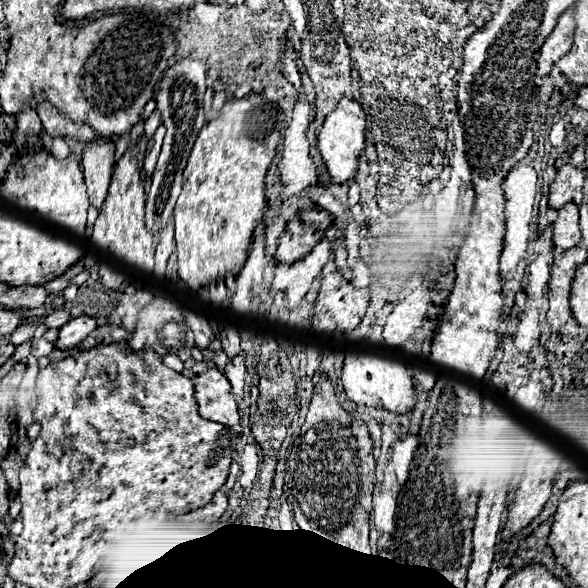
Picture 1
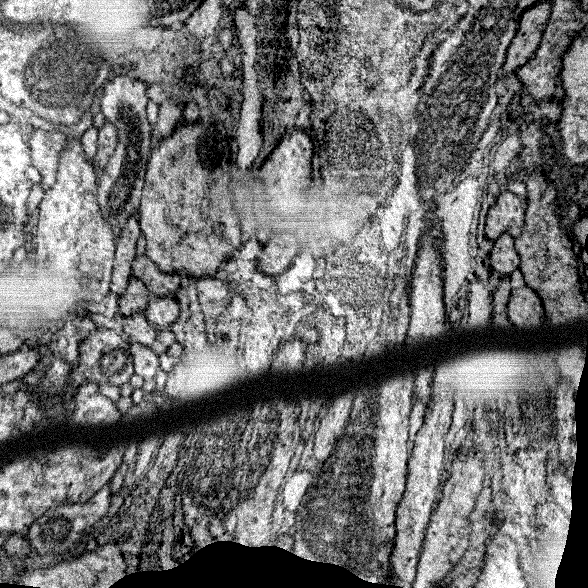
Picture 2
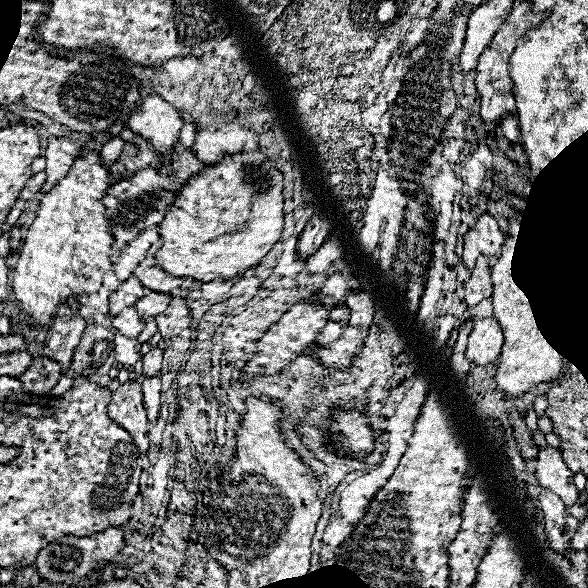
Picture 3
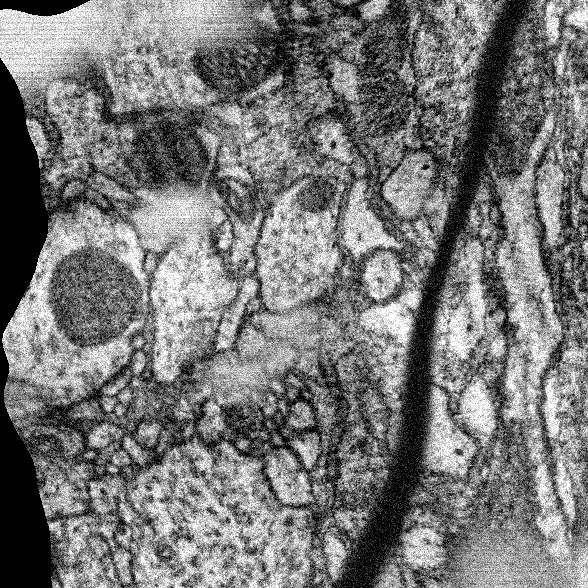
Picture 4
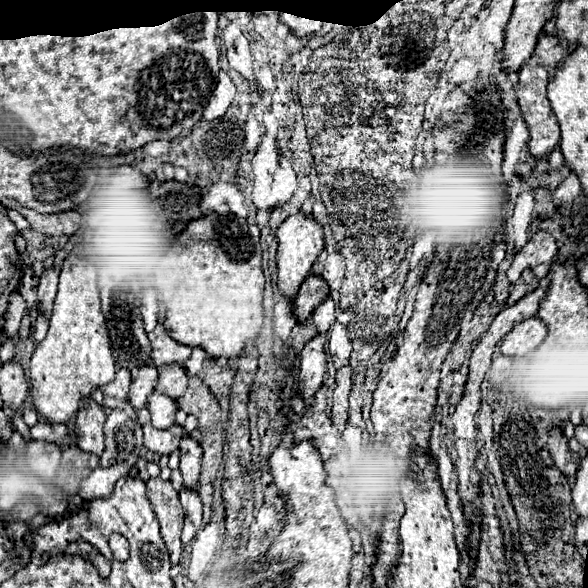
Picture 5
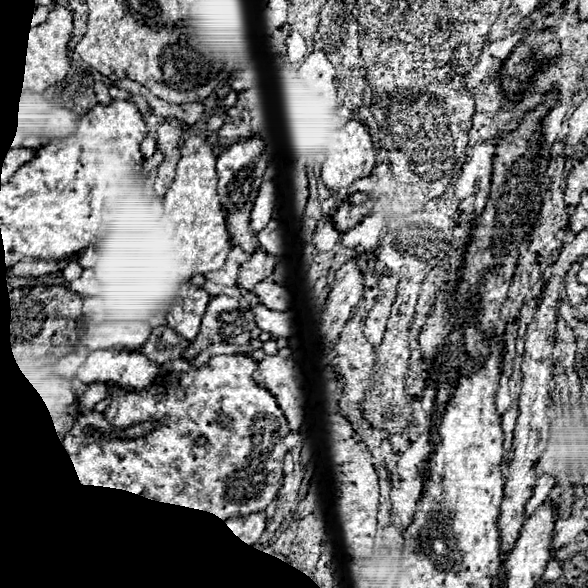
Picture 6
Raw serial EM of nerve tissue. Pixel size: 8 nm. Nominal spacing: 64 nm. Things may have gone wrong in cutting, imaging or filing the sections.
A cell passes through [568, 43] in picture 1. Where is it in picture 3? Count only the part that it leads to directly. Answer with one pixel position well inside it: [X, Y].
[483, 23]

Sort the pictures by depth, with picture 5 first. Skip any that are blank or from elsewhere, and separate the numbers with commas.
5, 6, 3, 2, 1, 4

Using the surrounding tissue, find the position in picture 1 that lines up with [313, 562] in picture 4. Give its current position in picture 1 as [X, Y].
[228, 467]

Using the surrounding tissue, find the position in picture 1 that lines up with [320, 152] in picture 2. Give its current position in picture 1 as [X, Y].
[370, 127]

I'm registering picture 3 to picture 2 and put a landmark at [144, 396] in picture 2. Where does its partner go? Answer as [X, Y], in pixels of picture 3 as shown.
[125, 376]

